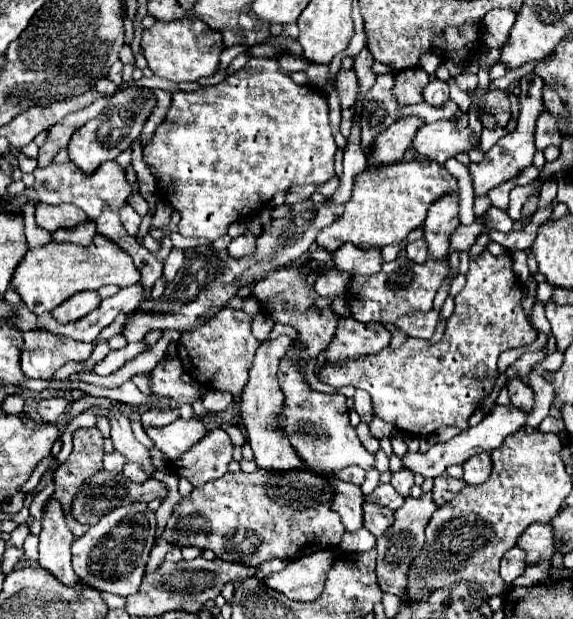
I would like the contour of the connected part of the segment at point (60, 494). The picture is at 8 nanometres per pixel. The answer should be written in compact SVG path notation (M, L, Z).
M93 426L93 428L81 428L73 434L73 452L69 454L67 462L61 464L55 472L55 498L63 504L65 516L67 516L67 524L71 528L71 532L75 534L75 538L83 536L89 526L79 524L77 520L73 520L71 512L71 500L75 498L77 490L81 488L81 484L91 478L95 472L99 472L103 468L103 436L101 432Z

